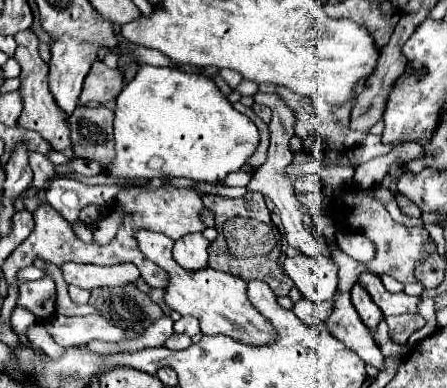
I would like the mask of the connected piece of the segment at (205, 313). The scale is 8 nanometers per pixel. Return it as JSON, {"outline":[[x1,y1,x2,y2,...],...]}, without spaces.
{"outline":[[137,230,135,240,137,240,143,256,167,272,169,282,165,286,165,304,171,310,179,312,181,316,191,314,191,316,199,318,203,334,227,334,227,336,233,336,233,338,237,338,241,342,249,342,249,344,265,344,273,338,271,324,251,306,251,302,245,294,245,290,247,290,245,280,241,280,237,276,229,276,229,274,213,270,213,268,185,272,185,268,181,268,171,256,173,240,163,234,157,234,151,230]]}

